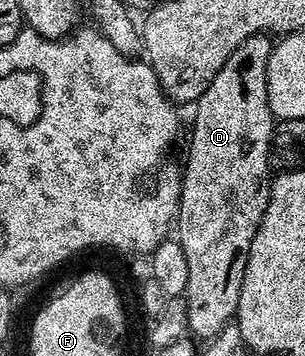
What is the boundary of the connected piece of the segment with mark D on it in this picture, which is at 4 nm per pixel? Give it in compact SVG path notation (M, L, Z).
M266 32L254 33L249 39L245 39L245 43L241 43L237 47L237 51L233 51L233 55L229 55L229 59L225 59L221 71L217 71L217 75L213 75L213 83L209 83L209 87L193 105L193 109L195 109L195 126L191 129L191 142L187 145L187 166L184 167L183 173L181 172L179 211L177 214L177 233L179 229L177 240L182 257L181 265L185 270L185 280L181 285L181 295L185 299L187 310L189 311L187 327L192 338L204 337L203 339L210 339L217 337L223 326L234 318L237 299L241 295L245 263L249 259L249 247L253 243L253 235L257 235L257 227L261 223L261 219L265 215L265 207L269 203L271 182L273 180L273 138L277 124L277 118L271 114L269 95L267 94L267 68L269 67L269 55L272 48L272 38Z

